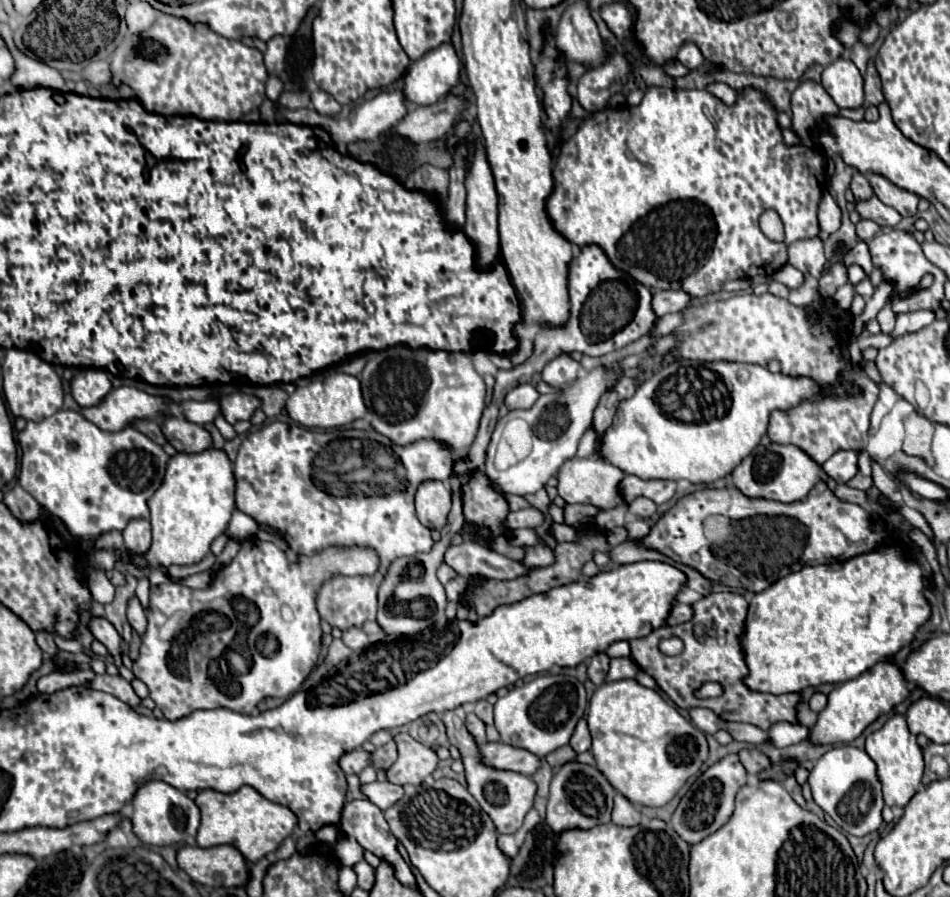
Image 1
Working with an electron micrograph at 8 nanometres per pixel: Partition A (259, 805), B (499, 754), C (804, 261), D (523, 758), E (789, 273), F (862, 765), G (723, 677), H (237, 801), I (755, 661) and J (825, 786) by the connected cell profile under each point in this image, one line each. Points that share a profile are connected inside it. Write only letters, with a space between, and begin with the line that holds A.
A H
B D
C
E
F J
G
I

